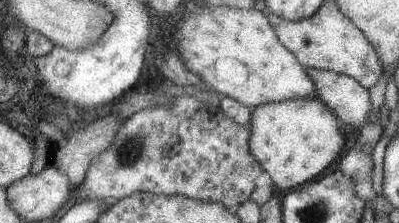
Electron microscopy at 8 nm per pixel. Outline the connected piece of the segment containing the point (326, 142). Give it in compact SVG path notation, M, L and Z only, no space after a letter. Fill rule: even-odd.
M318 97L262 104L252 109L249 129L251 156L283 191L319 177L342 155L346 142L337 117Z

